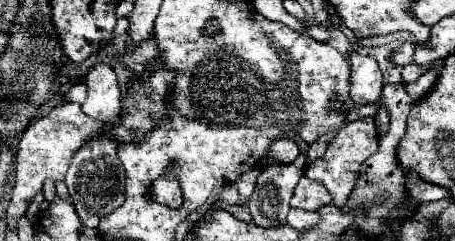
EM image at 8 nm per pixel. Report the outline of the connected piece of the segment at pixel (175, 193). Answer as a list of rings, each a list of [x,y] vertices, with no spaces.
[[[167,174],[159,180],[155,180],[153,184],[153,200],[169,206],[169,208],[177,208],[183,204],[181,198],[181,188],[177,186],[177,180],[173,174]]]

